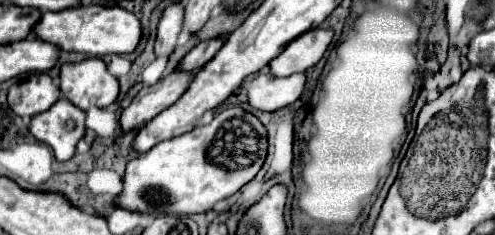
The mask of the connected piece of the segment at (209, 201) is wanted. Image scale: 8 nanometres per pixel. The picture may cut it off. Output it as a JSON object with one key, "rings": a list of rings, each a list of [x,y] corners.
{"rings":[[[239,106],[225,108],[221,114],[213,118],[207,126],[197,126],[191,132],[159,142],[155,148],[145,152],[143,156],[131,160],[127,164],[127,172],[123,178],[123,194],[119,206],[131,212],[141,214],[199,214],[209,212],[219,200],[233,196],[241,186],[251,182],[255,174],[261,170],[267,156],[267,130],[259,122],[257,116],[245,112]]]}

